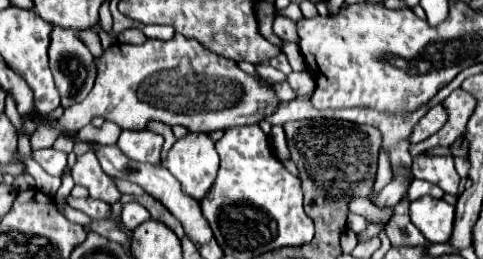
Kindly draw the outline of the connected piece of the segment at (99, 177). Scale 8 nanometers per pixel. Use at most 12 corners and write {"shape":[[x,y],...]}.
{"shape":[[94,152],[78,156],[72,174],[90,198],[120,198]]}

